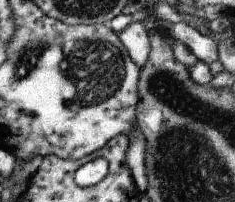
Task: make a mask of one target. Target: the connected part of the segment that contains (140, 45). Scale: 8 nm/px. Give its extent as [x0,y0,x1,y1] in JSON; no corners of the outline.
[117,17,150,69]

